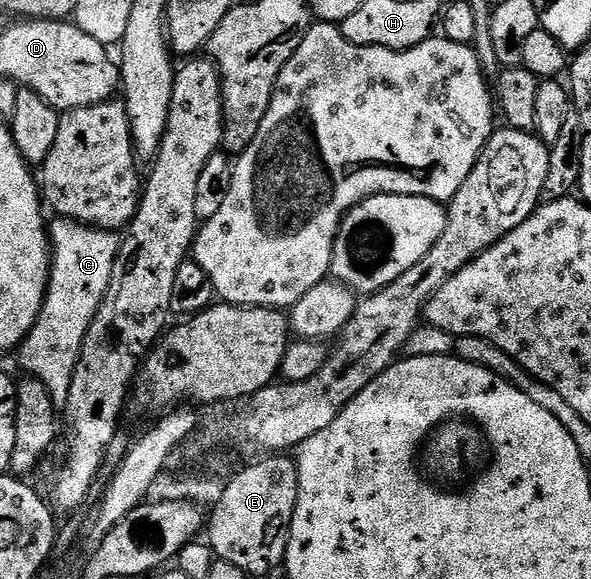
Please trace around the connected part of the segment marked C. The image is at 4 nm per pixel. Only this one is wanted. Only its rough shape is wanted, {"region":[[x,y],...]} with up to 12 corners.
{"region":[[49,223],[46,299],[16,358],[62,408],[120,238]]}

